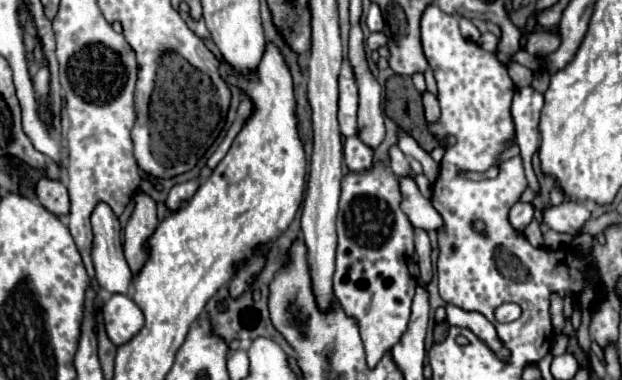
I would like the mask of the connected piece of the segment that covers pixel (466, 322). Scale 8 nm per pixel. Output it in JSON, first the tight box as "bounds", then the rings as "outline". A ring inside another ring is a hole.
{"bounds":[446,304,510,362],"outline":[[[452,304],[446,306],[446,312],[448,312],[446,320],[448,320],[450,326],[460,326],[460,328],[472,330],[500,360],[508,362],[508,358],[510,358],[508,348],[504,346],[504,342],[500,342],[500,338],[496,334],[496,328],[492,326],[492,322],[488,322],[478,312],[466,312],[466,310],[460,310],[458,306],[452,306]]]}

